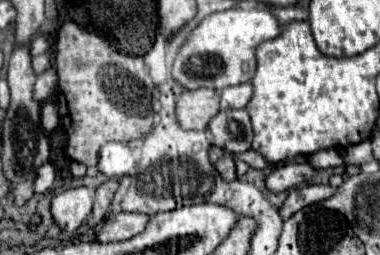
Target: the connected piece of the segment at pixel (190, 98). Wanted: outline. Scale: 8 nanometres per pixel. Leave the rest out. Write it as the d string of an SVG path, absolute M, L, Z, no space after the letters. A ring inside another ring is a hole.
M199 88L199 90L187 90L179 96L177 104L177 116L183 128L191 130L207 130L209 122L213 116L219 114L219 92L209 90L209 88Z

